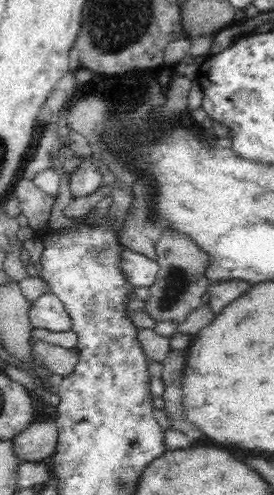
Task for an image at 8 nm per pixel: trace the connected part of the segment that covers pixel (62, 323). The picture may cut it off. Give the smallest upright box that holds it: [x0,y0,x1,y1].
[29,292,72,331]

